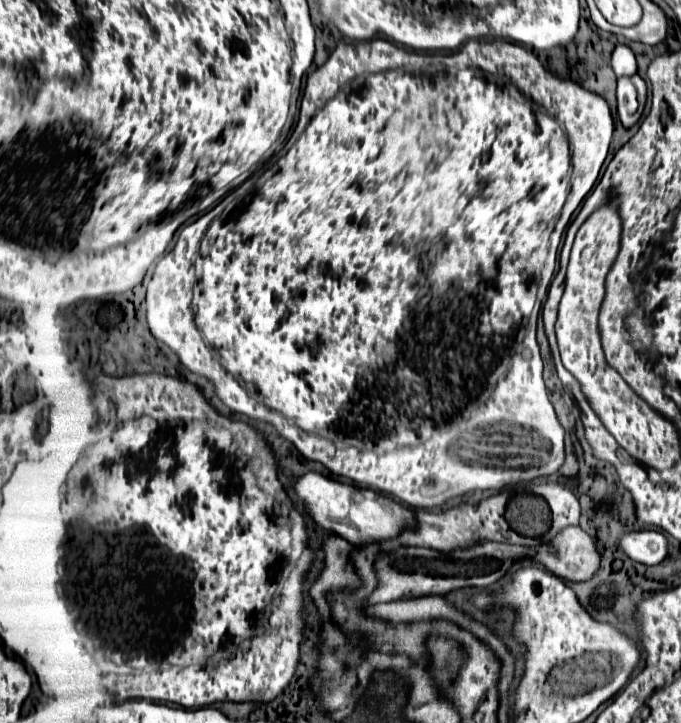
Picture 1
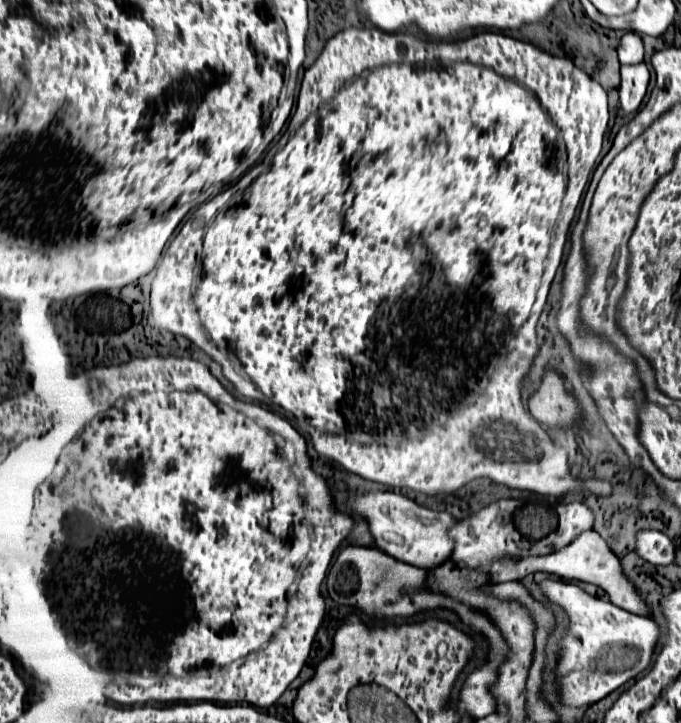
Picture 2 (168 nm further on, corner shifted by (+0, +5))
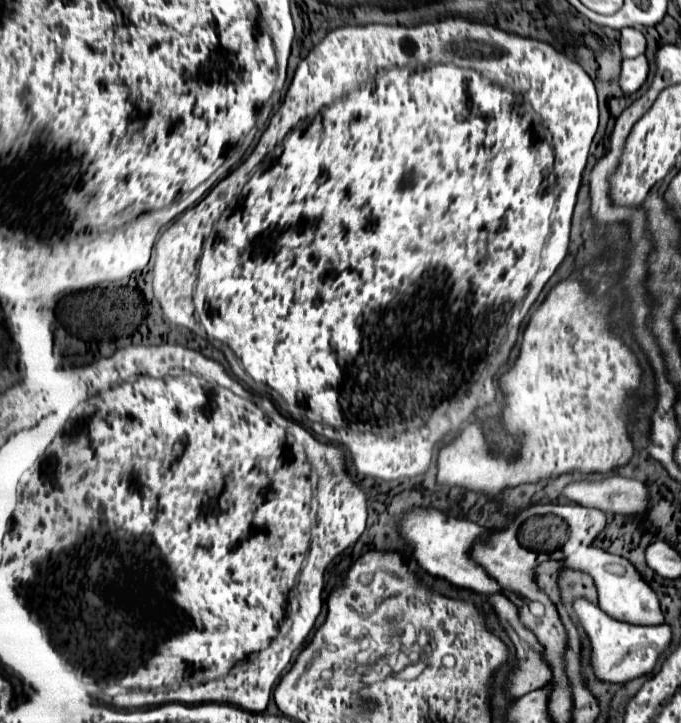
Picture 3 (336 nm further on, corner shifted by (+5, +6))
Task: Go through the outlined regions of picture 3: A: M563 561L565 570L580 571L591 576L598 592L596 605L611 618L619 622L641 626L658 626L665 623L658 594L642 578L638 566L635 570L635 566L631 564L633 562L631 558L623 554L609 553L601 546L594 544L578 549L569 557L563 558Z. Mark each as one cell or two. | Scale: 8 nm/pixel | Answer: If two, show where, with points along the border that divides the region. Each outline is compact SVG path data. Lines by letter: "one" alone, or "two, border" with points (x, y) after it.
A: one

